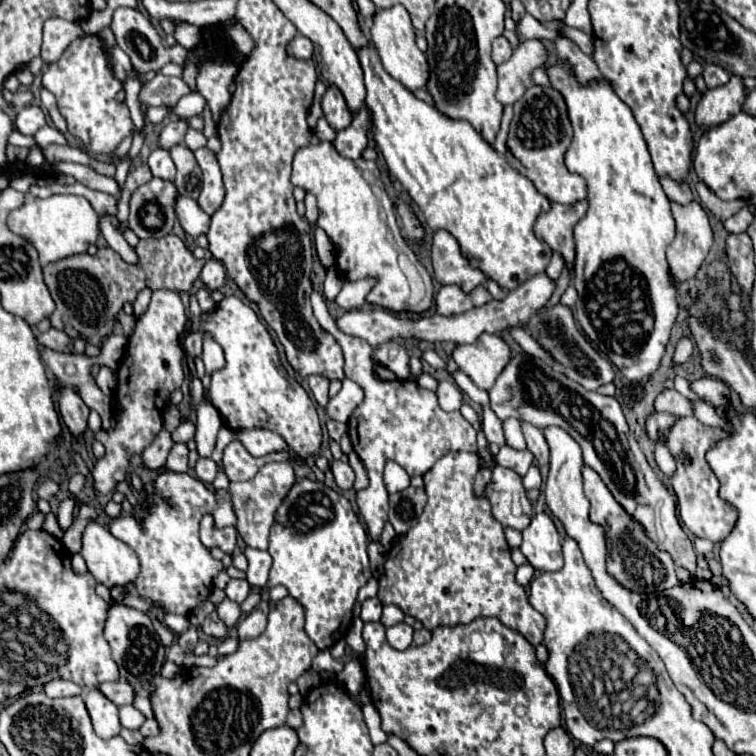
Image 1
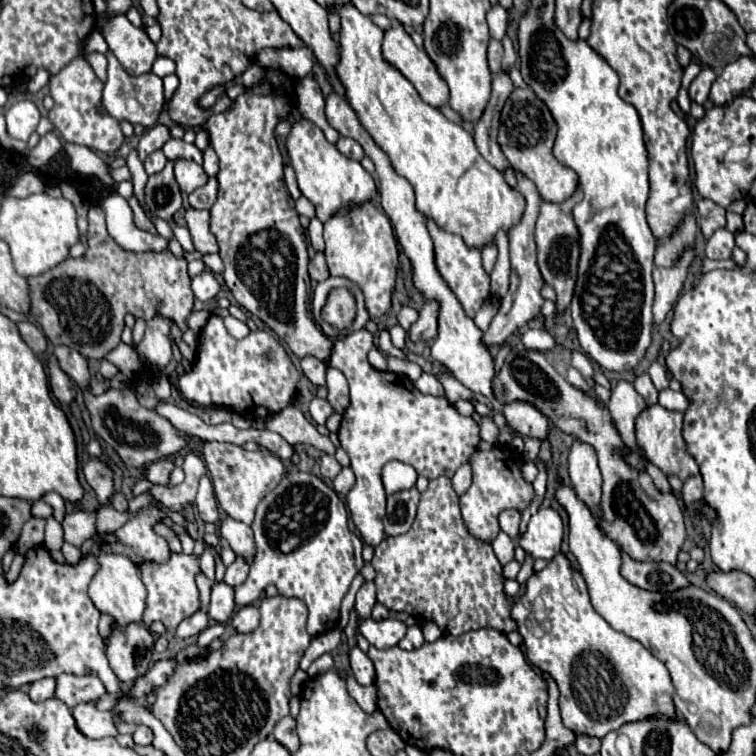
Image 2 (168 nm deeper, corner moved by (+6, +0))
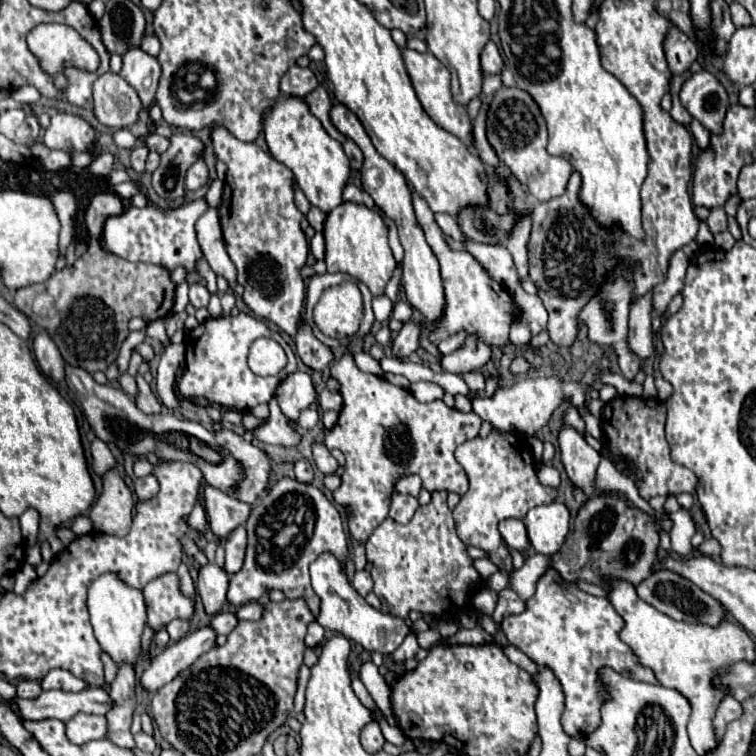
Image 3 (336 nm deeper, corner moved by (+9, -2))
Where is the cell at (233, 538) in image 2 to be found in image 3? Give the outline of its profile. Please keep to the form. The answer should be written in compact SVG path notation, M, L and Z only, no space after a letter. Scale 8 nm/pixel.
M211 485L203 487L203 501L209 519L209 529L219 539L227 539L237 527L245 525L251 511L251 507L245 507L245 503L237 503L237 499L229 499L227 493Z

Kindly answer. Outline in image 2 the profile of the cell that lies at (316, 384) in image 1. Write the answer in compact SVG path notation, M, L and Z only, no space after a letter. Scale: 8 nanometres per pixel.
M308 355L308 357L302 357L302 359L300 359L300 365L302 365L304 375L306 375L314 385L318 385L317 387L326 385L326 363L320 361L320 359L316 359L316 357L312 357L312 355Z

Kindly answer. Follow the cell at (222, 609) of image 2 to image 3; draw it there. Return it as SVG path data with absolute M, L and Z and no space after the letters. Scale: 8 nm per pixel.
M209 563L201 567L199 579L197 579L197 595L201 597L205 605L207 615L217 615L227 603L227 587L229 587L229 575L215 563Z

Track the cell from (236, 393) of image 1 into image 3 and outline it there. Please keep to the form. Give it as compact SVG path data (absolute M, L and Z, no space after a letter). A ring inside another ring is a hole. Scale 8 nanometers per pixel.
M239 313L237 317L207 319L205 323L189 331L185 339L185 371L183 377L177 381L177 389L185 399L203 397L209 403L251 411L259 403L269 403L277 391L277 385L285 379L285 375L293 373L295 369L297 369L297 361L287 341L277 331L271 331L263 321L255 319L253 315ZM257 337L275 339L285 349L289 363L277 377L259 377L249 369L247 353Z

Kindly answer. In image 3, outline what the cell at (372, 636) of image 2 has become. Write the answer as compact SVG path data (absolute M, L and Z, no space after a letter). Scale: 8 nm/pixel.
M329 553L321 555L317 561L311 563L311 585L313 585L313 591L321 597L321 613L319 613L317 621L327 631L337 631L337 633L353 639L367 651L379 651L381 655L393 653L401 645L403 637L411 631L403 619L369 607L365 603L365 599L349 585L347 575L343 573L341 565Z

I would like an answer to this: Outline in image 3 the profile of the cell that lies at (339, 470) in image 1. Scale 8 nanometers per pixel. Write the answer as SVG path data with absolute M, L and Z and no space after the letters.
M315 443L313 445L313 459L315 459L315 465L319 467L319 471L323 475L331 475L339 467L339 463L335 461L335 457L327 451L327 447L323 443Z

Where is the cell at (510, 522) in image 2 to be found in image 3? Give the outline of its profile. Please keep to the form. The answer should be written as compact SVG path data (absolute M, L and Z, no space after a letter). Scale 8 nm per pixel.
M503 519L499 523L499 533L509 547L513 547L521 553L529 549L529 539L525 535L525 525L521 519Z

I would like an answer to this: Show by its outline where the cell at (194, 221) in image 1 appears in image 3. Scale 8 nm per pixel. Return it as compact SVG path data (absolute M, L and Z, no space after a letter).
M209 207L199 217L199 221L195 223L195 231L197 231L197 241L201 245L203 257L207 259L209 267L217 275L223 275L229 281L231 287L235 287L235 283L233 283L233 261L229 259L229 255L225 251L225 245L223 245L217 209Z

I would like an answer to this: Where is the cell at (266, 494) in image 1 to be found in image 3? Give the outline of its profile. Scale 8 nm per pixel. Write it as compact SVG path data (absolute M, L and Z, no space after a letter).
M225 429L215 435L217 443L227 449L235 461L243 467L245 477L231 487L231 497L247 505L255 505L257 499L267 491L271 481L271 459L265 451L247 443L237 431Z

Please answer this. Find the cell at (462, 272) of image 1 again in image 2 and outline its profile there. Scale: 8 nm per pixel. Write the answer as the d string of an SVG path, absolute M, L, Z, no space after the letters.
M432 219L426 221L428 233L434 241L434 251L436 251L436 267L440 271L440 275L444 277L444 281L448 285L454 285L454 295L460 299L460 303L464 305L464 311L468 317L474 317L478 313L478 309L482 307L482 303L490 297L490 277L482 267L482 257L480 257L480 249L472 249L466 247L460 235L454 233L446 233L444 229L440 229Z

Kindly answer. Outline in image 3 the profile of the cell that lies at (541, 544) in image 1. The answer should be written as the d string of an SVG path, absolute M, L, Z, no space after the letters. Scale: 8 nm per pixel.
M563 503L533 507L525 517L525 527L535 553L555 555L569 531L569 511Z

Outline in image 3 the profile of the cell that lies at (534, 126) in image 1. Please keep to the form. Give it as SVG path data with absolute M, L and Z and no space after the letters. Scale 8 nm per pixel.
M501 87L493 95L487 113L487 139L497 157L509 167L509 171L527 187L527 193L531 193L537 201L549 201L565 193L573 169L567 159L547 153L545 119L527 91L519 87Z

